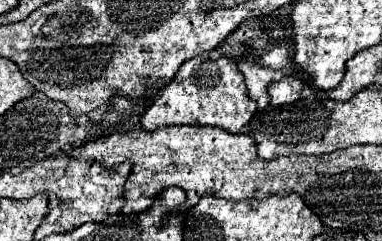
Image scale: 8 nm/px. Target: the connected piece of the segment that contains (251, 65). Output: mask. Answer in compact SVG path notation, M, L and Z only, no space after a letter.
M251 53L247 59L243 59L239 63L239 69L245 75L245 85L247 85L247 93L249 97L257 103L259 109L265 109L269 105L269 93L267 93L267 85L271 81L277 81L281 77L285 77L287 73L301 73L301 69L297 65L293 65L287 71L275 71L275 69L267 69L255 63L255 53Z

